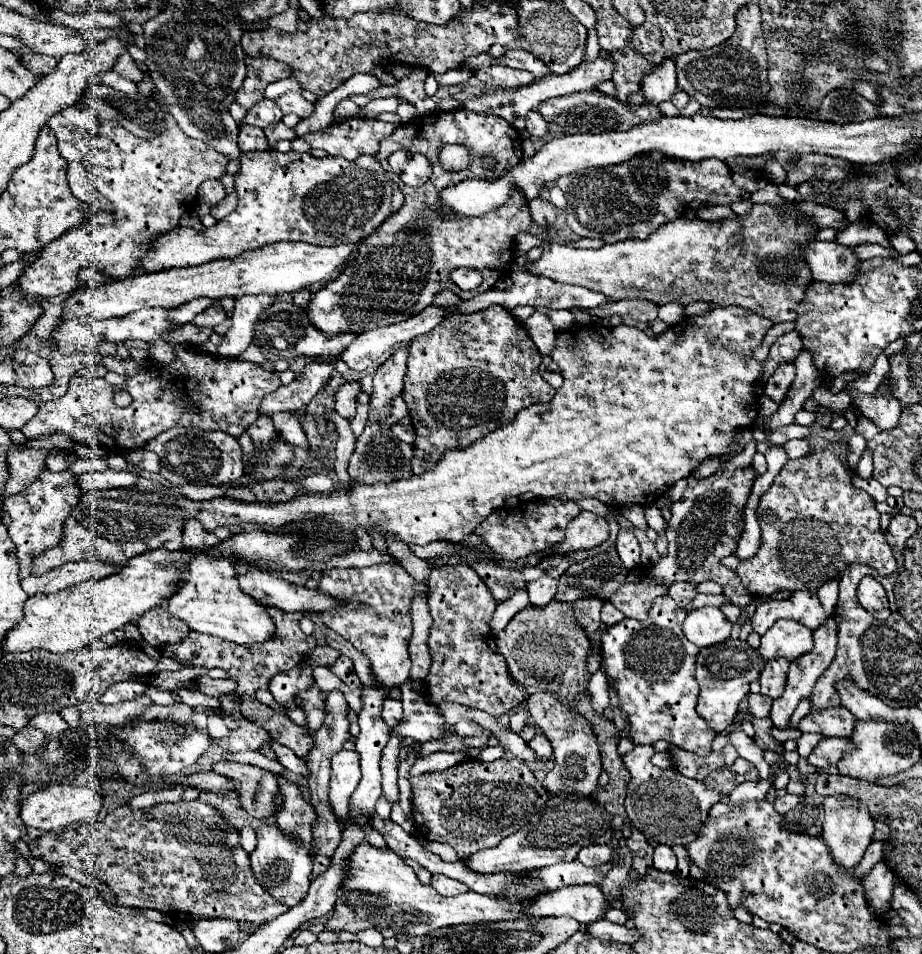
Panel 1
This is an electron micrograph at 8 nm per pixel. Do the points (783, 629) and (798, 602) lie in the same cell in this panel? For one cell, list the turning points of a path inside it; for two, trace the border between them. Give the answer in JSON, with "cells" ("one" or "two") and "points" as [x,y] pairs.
{"cells":"two","points":[[761,637],[778,620],[795,620],[795,622],[801,623],[803,626],[809,628],[809,630],[812,630],[813,632]]}

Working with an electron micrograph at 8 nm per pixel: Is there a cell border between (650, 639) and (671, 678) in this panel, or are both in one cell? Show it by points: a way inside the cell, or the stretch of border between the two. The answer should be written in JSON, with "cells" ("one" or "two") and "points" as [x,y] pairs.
{"cells":"one","points":[[651,663]]}

